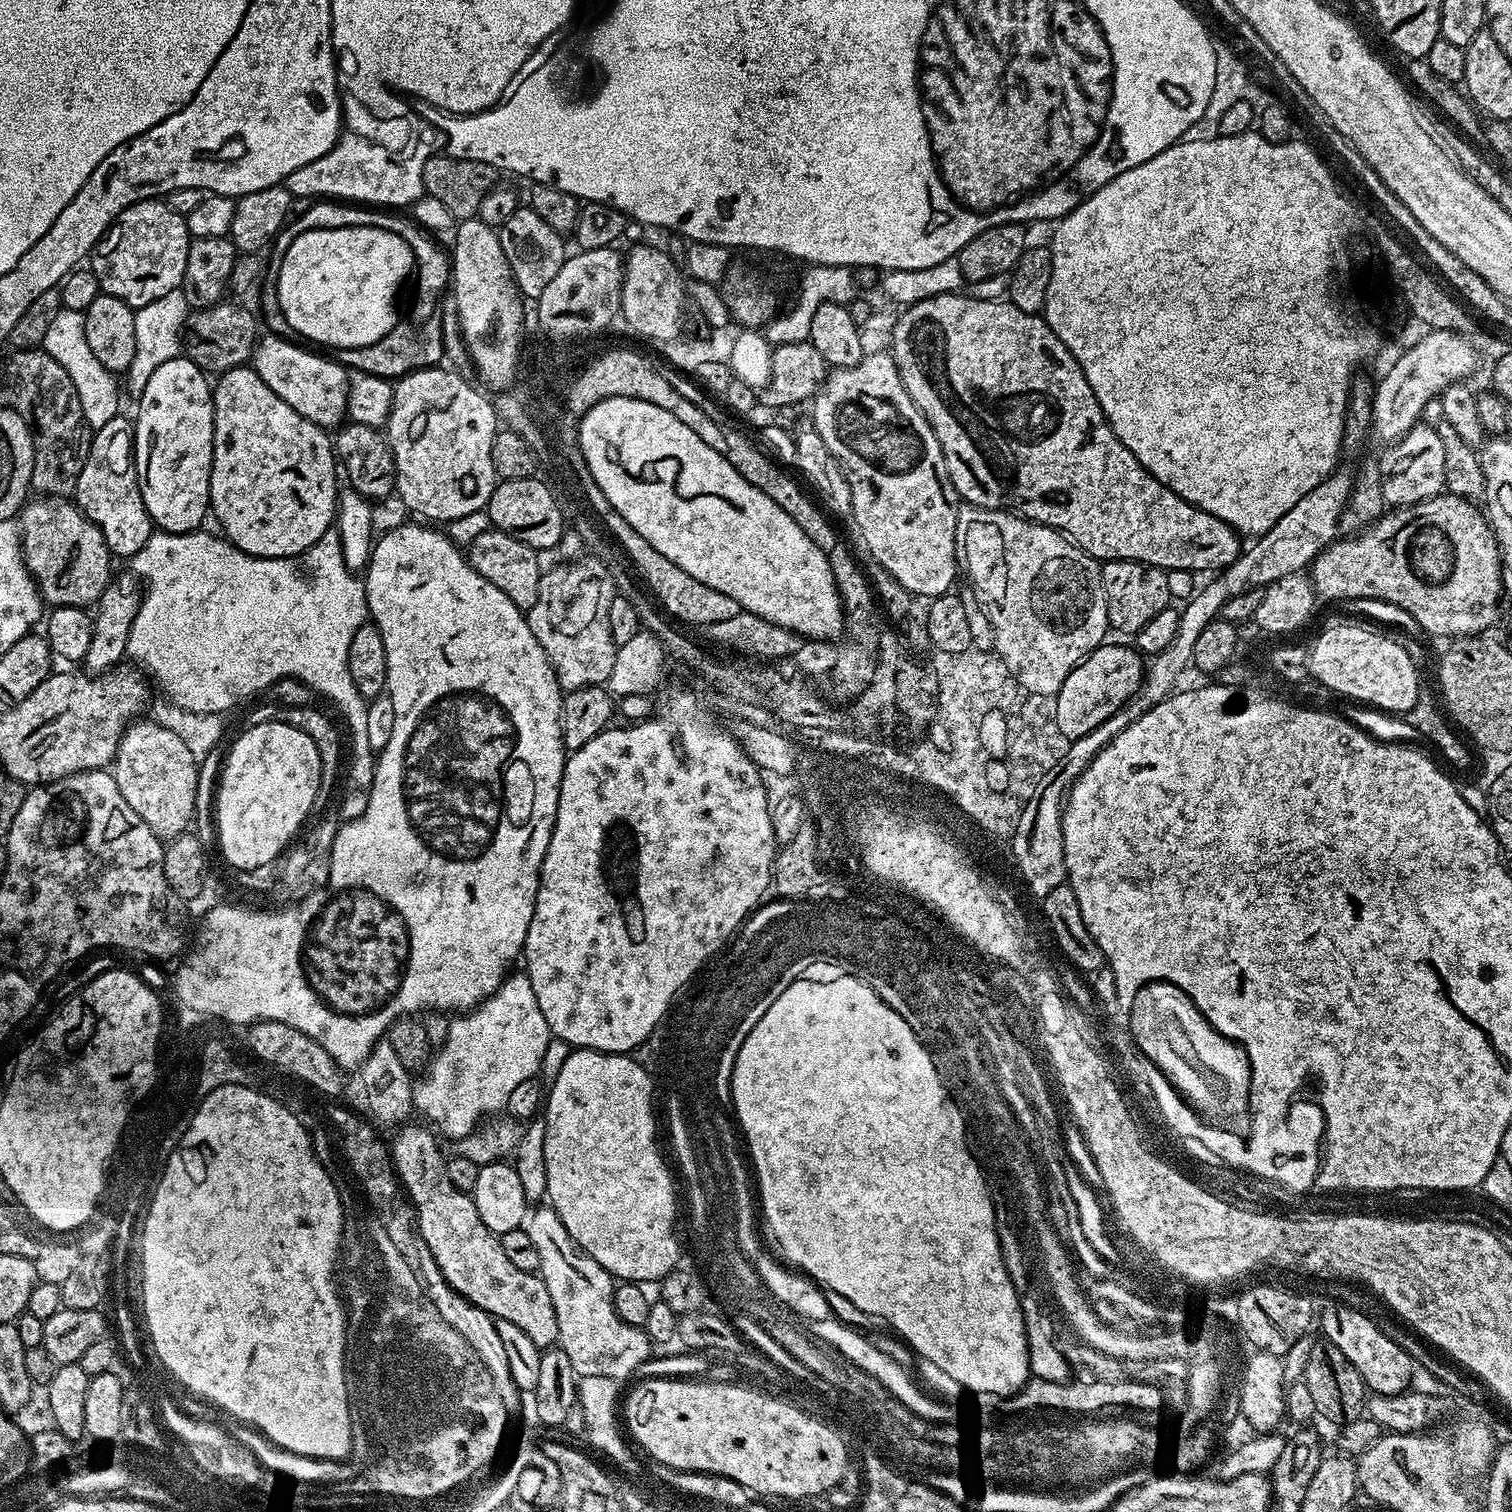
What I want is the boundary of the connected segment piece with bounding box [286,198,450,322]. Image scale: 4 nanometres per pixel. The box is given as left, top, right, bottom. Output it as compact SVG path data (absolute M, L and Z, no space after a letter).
M320 198L307 205L307 209L300 217L289 219L286 225L286 232L289 237L301 236L310 230L318 230L319 228L329 228L330 230L338 230L339 228L381 228L382 230L390 230L394 234L398 234L398 238L402 238L402 242L406 242L406 246L410 246L412 258L414 261L414 274L418 278L416 280L416 301L412 304L413 321L433 319L437 315L436 302L429 298L426 294L425 278L434 278L434 286L440 290L447 289L450 284L450 256L447 251L443 252L434 241L431 235L425 234L407 215L395 216L392 210L377 210L372 206L357 206L352 202L341 202L335 198Z

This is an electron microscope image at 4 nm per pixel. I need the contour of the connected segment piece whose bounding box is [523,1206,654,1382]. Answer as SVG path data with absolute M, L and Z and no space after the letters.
M551 1206L533 1207L523 1227L538 1249L540 1258L538 1274L546 1282L546 1290L550 1290L550 1302L554 1302L554 1314L558 1314L560 1331L558 1346L564 1351L566 1358L570 1358L570 1366L574 1366L577 1377L601 1376L624 1382L628 1375L632 1376L639 1365L653 1355L654 1344L648 1339L648 1334L643 1328L635 1328L622 1322L622 1318L618 1318L612 1301L614 1277L602 1266L598 1266L598 1262L594 1262L590 1254L583 1252L578 1242L574 1242L574 1238L570 1238L566 1226L562 1226L562 1218L558 1218L558 1214Z

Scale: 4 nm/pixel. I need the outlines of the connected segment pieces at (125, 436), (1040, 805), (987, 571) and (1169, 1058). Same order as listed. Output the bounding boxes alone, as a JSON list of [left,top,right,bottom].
[[74,415,154,558],[1013,471,1354,894],[956,507,1109,697],[1128,980,1249,1126]]

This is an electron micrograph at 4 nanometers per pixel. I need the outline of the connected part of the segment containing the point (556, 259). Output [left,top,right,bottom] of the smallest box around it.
[498,206,566,297]

